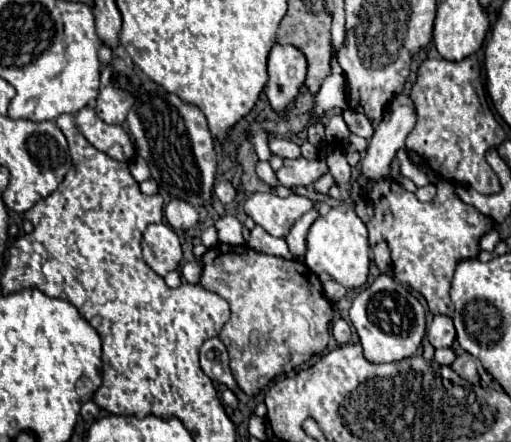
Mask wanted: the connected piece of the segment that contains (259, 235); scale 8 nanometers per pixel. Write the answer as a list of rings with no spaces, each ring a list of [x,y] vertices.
[[[258,225],[250,231],[248,247],[250,247],[250,249],[256,249],[256,251],[260,251],[260,253],[266,253],[266,255],[276,255],[276,257],[290,259],[290,251],[288,251],[286,241],[268,235],[268,233],[266,233],[262,227],[258,227]]]

